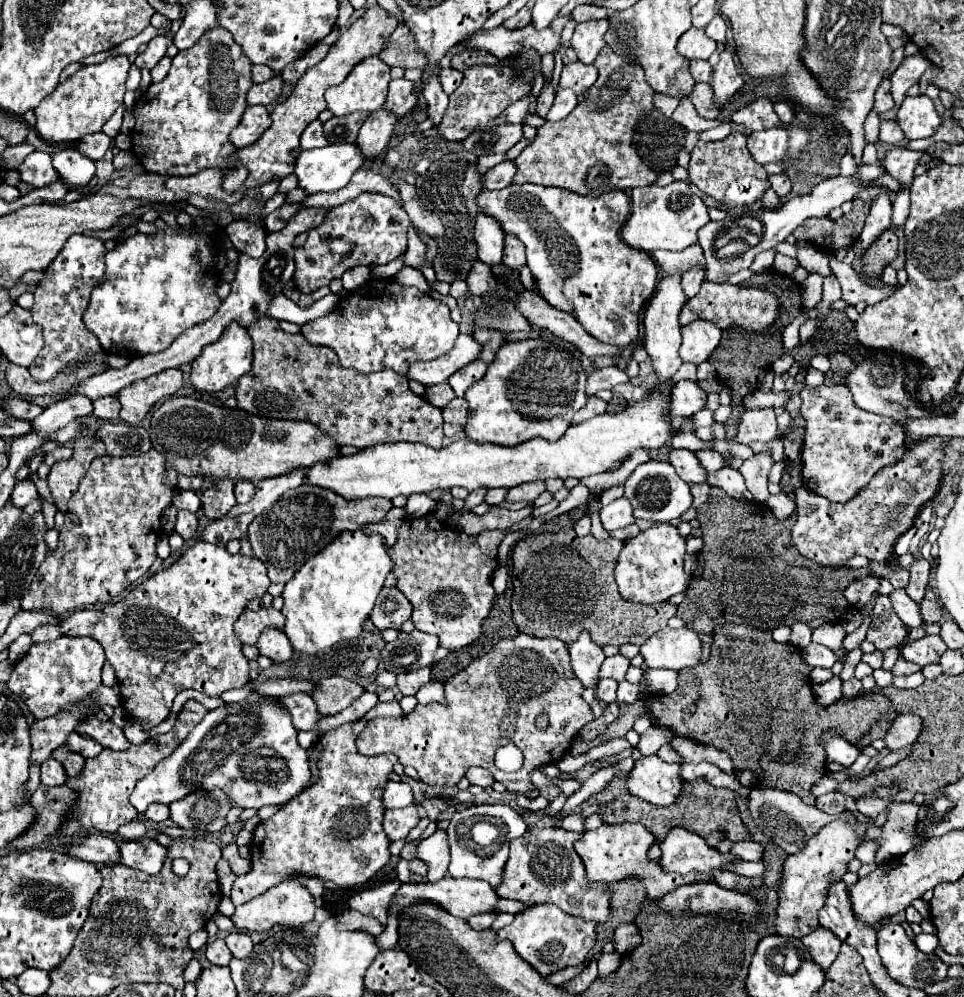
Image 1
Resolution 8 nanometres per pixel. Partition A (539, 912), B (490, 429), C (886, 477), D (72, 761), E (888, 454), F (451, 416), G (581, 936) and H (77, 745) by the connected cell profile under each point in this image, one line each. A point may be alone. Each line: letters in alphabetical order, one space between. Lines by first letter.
A G
B
C
D
E
F
H

